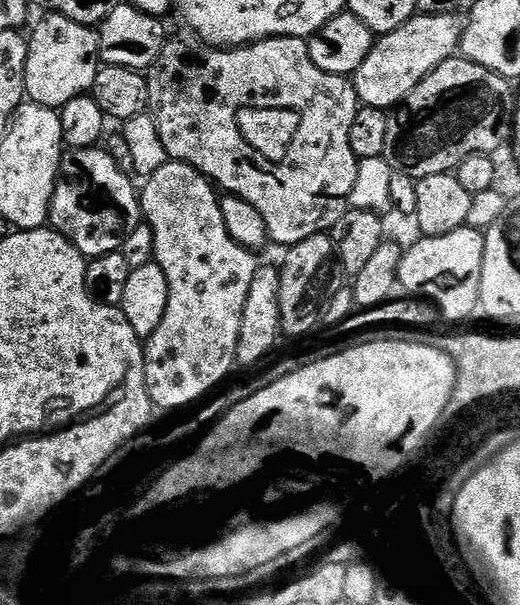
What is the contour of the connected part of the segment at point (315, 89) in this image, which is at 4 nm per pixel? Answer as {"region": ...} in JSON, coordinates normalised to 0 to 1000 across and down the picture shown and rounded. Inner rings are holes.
{"region":[[[533,56],[521,63],[502,63],[498,69],[479,69],[473,76],[452,79],[417,79],[406,73],[387,73],[377,66],[367,68],[360,69],[354,63],[338,63],[333,69],[331,64],[317,68],[304,99],[281,122],[287,142],[283,180],[288,183],[288,193],[300,208],[304,225],[312,231],[312,245],[323,253],[325,263],[333,268],[356,268],[358,273],[369,274],[383,288],[413,302],[425,316],[454,321],[481,337],[488,337],[488,344],[496,344],[496,350],[512,370],[517,395],[525,402],[531,398],[540,410],[571,407],[573,402],[596,390],[637,382],[637,374],[652,375],[681,317],[681,298],[688,298],[688,278],[692,276],[690,266],[681,258],[681,245],[673,245],[673,212],[681,207],[681,192],[687,182],[694,180],[696,175],[692,164],[685,160],[683,140],[660,122],[637,122],[612,112],[612,106],[604,106],[604,99],[596,93],[590,68],[581,63],[560,63],[548,56]],[[458,169],[581,169],[581,185],[585,185],[581,221],[569,228],[565,245],[558,248],[565,255],[562,255],[562,268],[554,274],[542,274],[542,271],[535,274],[535,261],[512,258],[500,245],[492,245],[477,231],[477,225],[465,215],[465,205],[454,205],[446,195],[446,185],[450,185]]]}

